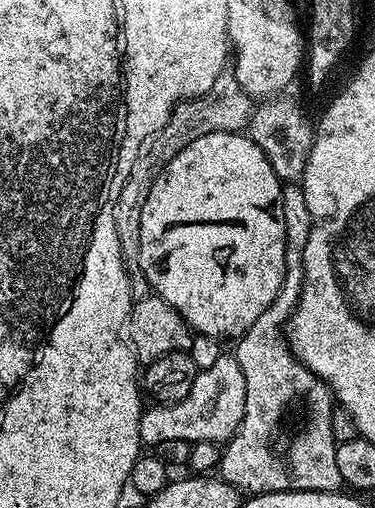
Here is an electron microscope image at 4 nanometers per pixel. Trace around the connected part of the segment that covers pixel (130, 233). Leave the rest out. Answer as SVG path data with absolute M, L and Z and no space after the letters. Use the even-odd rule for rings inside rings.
M224 67L213 79L213 85L205 95L182 101L176 105L169 115L165 127L147 142L142 153L133 163L133 171L129 171L129 179L125 179L125 187L121 187L121 195L115 201L115 226L119 232L119 247L124 258L135 259L139 255L139 232L141 231L141 207L145 207L145 199L149 199L149 191L153 187L156 176L167 166L193 139L201 139L201 135L214 133L243 133L251 124L253 99L248 95L241 83L237 83L235 70Z

